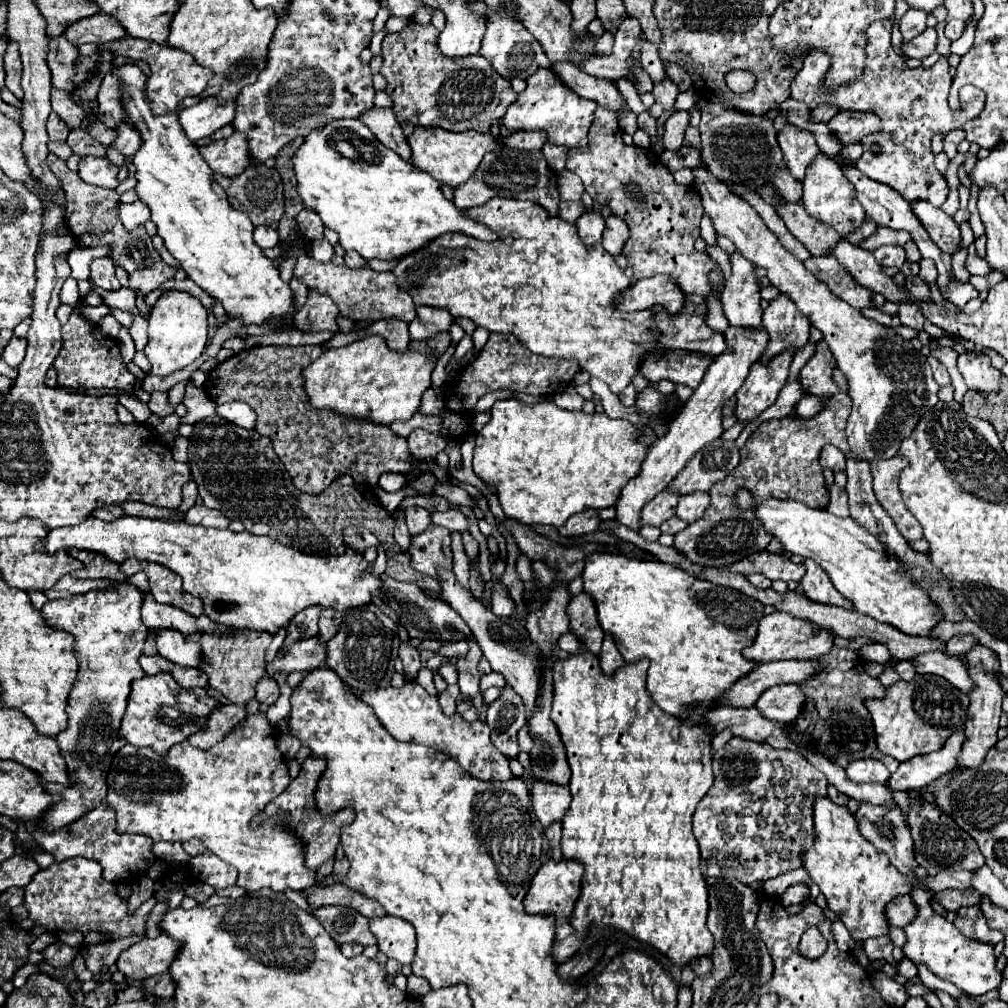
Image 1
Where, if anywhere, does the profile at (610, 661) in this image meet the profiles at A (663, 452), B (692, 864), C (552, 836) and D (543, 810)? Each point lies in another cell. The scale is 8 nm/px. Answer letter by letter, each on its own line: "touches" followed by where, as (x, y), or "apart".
A: apart
B: touches (603, 670)
C: apart
D: apart

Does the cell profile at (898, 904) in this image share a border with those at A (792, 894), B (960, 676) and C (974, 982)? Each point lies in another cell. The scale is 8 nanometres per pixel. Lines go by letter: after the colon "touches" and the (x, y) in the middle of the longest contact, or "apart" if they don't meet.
A: apart
B: apart
C: touches (916, 910)

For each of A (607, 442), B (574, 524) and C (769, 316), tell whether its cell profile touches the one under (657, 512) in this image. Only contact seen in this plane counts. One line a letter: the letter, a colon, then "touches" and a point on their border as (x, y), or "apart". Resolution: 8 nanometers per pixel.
A: apart
B: apart
C: apart

